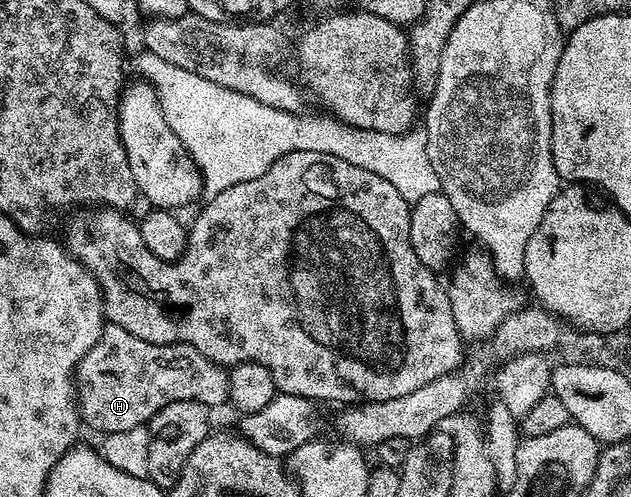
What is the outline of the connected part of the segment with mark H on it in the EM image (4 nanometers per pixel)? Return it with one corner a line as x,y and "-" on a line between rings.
111,322
105,323
100,340
94,347
87,352
80,364
76,367
74,379
78,389
78,403
80,406
80,414
85,425
88,424
92,428
97,428
100,434
109,432
121,432
122,430
134,430
135,428
147,425
154,414
158,414
158,410
162,410
162,406
170,406
170,402
182,402
183,400
193,400
194,402
202,402
209,410
216,410
223,404
229,403
228,399
228,374
223,364
215,364
210,362
210,358
206,358
206,354
198,354
198,350
194,350
194,346
189,344
151,344
150,342
142,342
142,338
134,338
134,334
130,334
130,330
122,330
122,326

